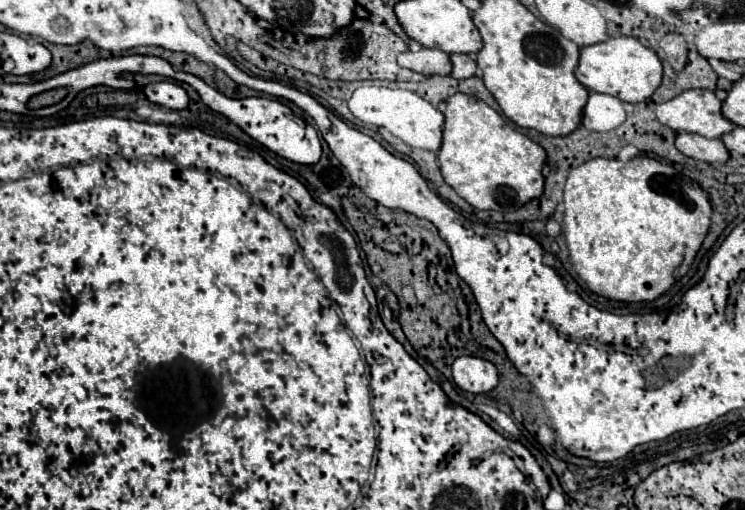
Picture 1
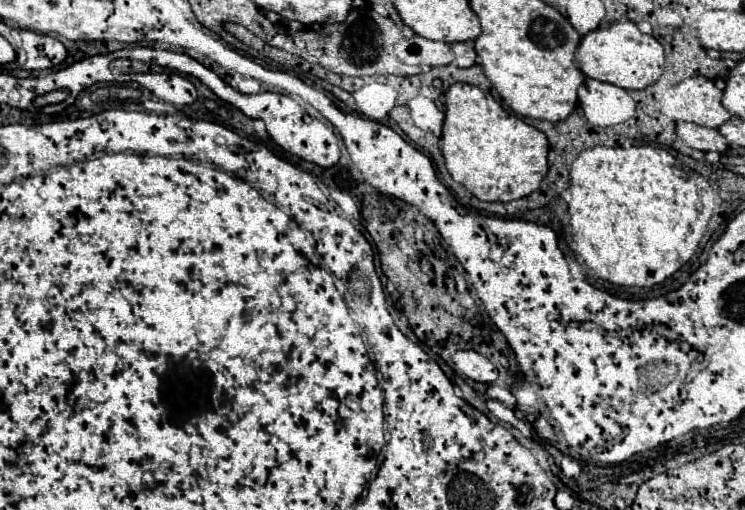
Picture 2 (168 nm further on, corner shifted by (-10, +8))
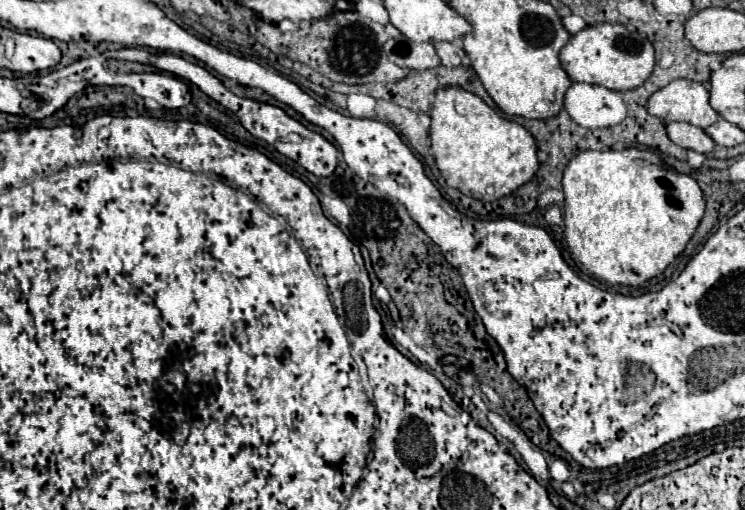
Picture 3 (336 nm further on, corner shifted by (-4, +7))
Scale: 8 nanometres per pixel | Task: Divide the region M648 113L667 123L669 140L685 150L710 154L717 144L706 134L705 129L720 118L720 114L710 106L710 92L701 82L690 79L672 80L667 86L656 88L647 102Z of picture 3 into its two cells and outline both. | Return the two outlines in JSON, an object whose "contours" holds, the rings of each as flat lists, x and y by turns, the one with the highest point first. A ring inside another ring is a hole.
{"contours":[[[690,79,672,80,667,86,656,88,649,97,647,110,665,123,688,122,702,129,712,126,720,118,720,114,710,106,710,92,704,84]],[[669,122,666,130,669,140,685,150,703,152,707,155,717,147,712,138,706,134,705,129,688,124,688,122]]]}

